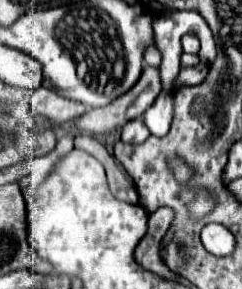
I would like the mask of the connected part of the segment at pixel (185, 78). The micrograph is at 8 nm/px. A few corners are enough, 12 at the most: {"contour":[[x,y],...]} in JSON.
{"contour":[[181,67],[173,87],[199,85],[207,69]]}

